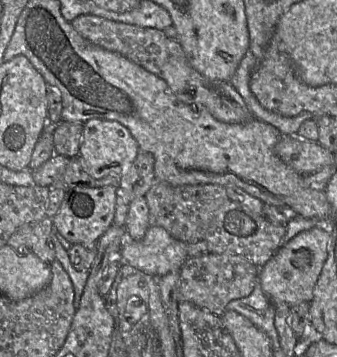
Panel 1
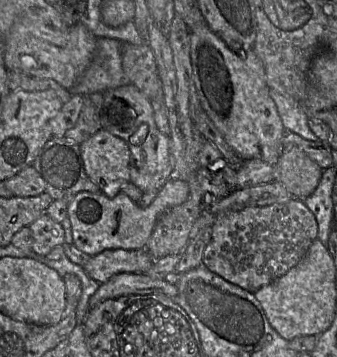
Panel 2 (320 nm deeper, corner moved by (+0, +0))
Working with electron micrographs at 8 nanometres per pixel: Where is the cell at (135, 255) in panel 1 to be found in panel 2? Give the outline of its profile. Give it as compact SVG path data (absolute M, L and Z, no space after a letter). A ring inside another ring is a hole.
M111 249L92 256L82 267L90 278L102 284L117 274L146 273L154 261L146 249Z

